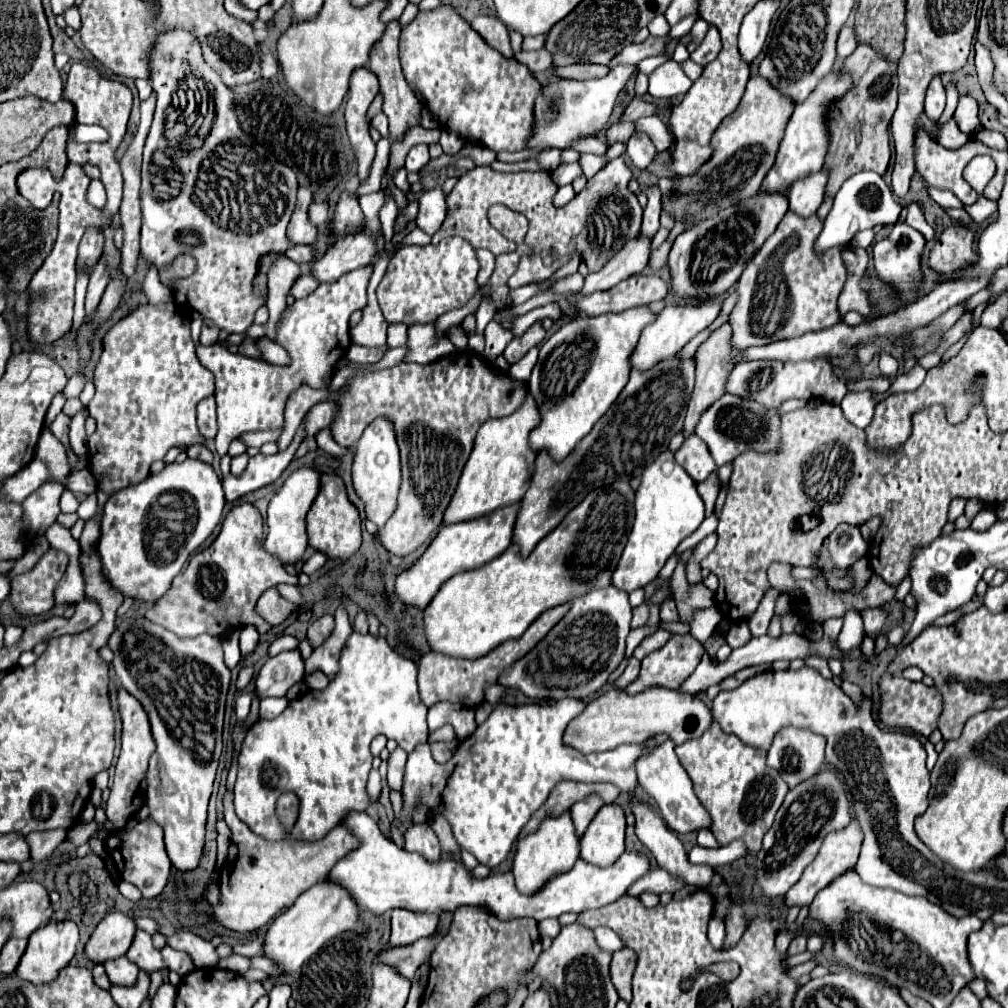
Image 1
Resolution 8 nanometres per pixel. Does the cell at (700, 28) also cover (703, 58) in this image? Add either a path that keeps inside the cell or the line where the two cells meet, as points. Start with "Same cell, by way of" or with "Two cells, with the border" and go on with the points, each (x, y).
Two cells, with the border (690, 54), (697, 49), (697, 46), (701, 44), (703, 38), (707, 35), (709, 25)

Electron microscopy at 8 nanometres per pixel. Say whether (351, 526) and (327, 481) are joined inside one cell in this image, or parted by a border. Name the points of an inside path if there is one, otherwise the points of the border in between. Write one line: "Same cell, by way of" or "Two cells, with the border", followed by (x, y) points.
Same cell, by way of (342, 500)

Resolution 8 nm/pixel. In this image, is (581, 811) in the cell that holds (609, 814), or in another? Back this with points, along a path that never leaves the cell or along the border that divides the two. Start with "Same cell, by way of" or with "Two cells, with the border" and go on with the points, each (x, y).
Two cells, with the border (580, 839), (583, 837), (595, 814), (604, 806), (604, 803)

